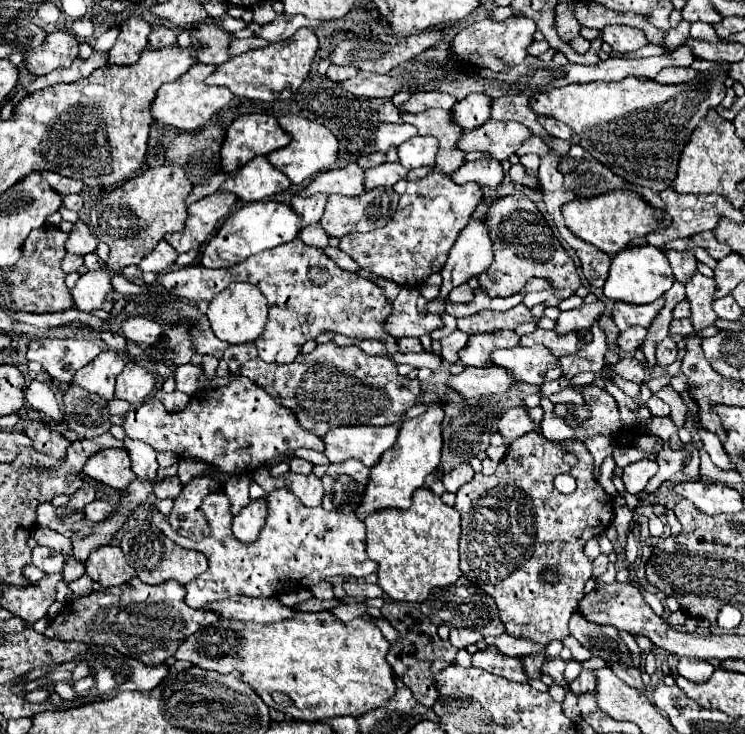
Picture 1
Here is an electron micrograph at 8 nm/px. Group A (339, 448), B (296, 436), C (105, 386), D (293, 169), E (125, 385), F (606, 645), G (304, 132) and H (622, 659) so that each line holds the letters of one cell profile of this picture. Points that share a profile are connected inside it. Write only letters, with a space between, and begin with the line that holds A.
A
B
C
D G
E
F H

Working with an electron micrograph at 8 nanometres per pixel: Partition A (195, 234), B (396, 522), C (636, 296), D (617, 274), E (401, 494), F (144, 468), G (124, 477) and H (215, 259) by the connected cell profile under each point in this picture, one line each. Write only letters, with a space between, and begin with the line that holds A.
A
B
C D
E
F
G
H

